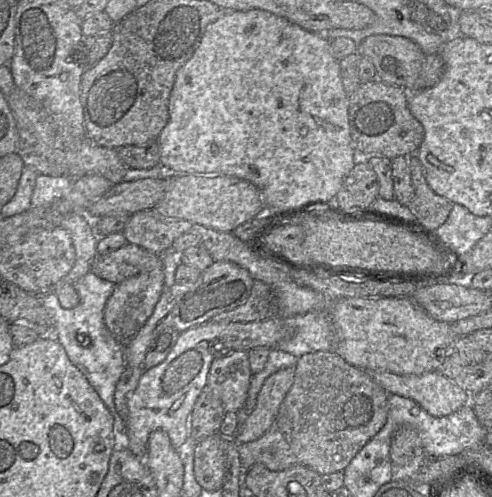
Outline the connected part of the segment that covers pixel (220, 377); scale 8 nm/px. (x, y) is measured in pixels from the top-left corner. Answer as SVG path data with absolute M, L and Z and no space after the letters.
M235 351L213 360L207 387L220 399L225 412L238 412L246 403L252 375L248 351Z

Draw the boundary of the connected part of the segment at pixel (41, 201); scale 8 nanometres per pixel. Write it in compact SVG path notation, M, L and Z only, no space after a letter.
M39 175L32 194L32 207L50 208L56 201L68 195L76 178Z

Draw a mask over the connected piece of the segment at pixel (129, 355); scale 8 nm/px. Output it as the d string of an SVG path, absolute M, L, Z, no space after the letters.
M214 261L199 278L191 283L175 283L165 287L153 313L135 337L126 344L126 364L129 367L143 367L145 356L156 331L171 327L183 332L204 324L217 314L233 310L242 305L249 297L254 278L250 273L231 261Z

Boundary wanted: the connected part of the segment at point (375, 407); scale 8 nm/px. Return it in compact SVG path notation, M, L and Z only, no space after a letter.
M334 351L298 357L294 380L275 419L260 438L238 443L243 471L262 463L271 471L304 465L321 476L343 472L364 445L385 425L388 393L362 369L348 364Z

